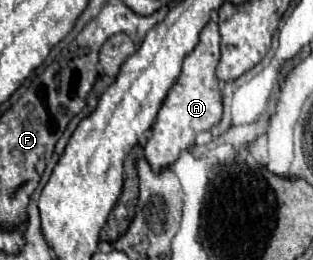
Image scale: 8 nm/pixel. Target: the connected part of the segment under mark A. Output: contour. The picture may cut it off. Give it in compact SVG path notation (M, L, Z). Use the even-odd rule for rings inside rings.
M209 21L207 27L201 33L199 45L189 53L183 61L183 71L169 91L167 99L163 101L163 107L157 115L157 121L153 125L153 135L145 145L145 159L153 167L153 171L163 171L165 167L173 165L183 151L189 151L189 147L195 145L195 135L201 131L209 131L215 127L223 117L223 103L221 103L221 91L219 91L219 79L215 75L221 51L221 35L215 21Z

